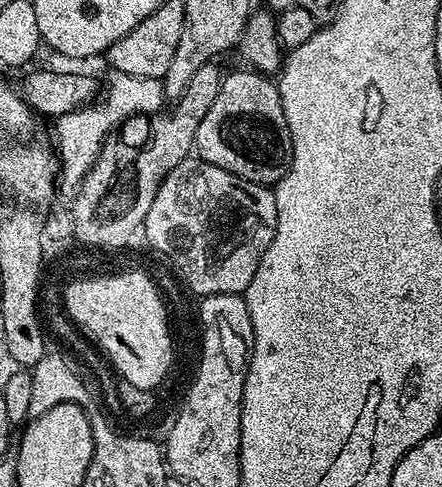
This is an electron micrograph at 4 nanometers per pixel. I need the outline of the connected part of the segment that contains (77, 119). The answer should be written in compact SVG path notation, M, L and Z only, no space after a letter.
M116 70L109 72L106 83L104 79L104 94L88 107L79 111L70 111L67 115L57 116L53 138L56 140L56 154L60 160L60 183L64 188L77 188L88 173L88 169L96 161L103 143L111 138L113 127L121 125L125 119L133 115L153 116L163 110L164 96L162 80L136 77Z

